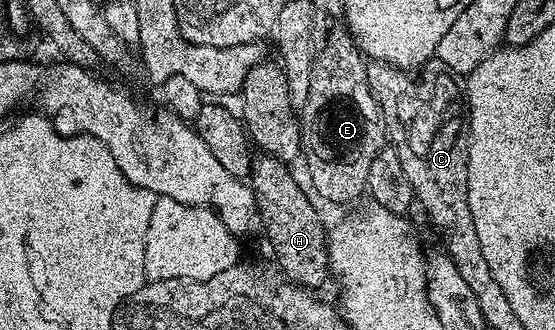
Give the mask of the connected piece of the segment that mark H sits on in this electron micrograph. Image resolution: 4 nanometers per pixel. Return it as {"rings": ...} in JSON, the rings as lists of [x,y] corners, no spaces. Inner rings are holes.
{"rings":[[[255,156],[250,162],[248,184],[258,201],[261,232],[266,232],[266,241],[282,268],[281,276],[299,287],[314,291],[317,290],[317,285],[328,281],[328,229],[327,226],[322,226],[322,221],[310,202],[311,194],[298,186],[298,181],[290,174],[290,169],[287,162],[275,157]]]}

